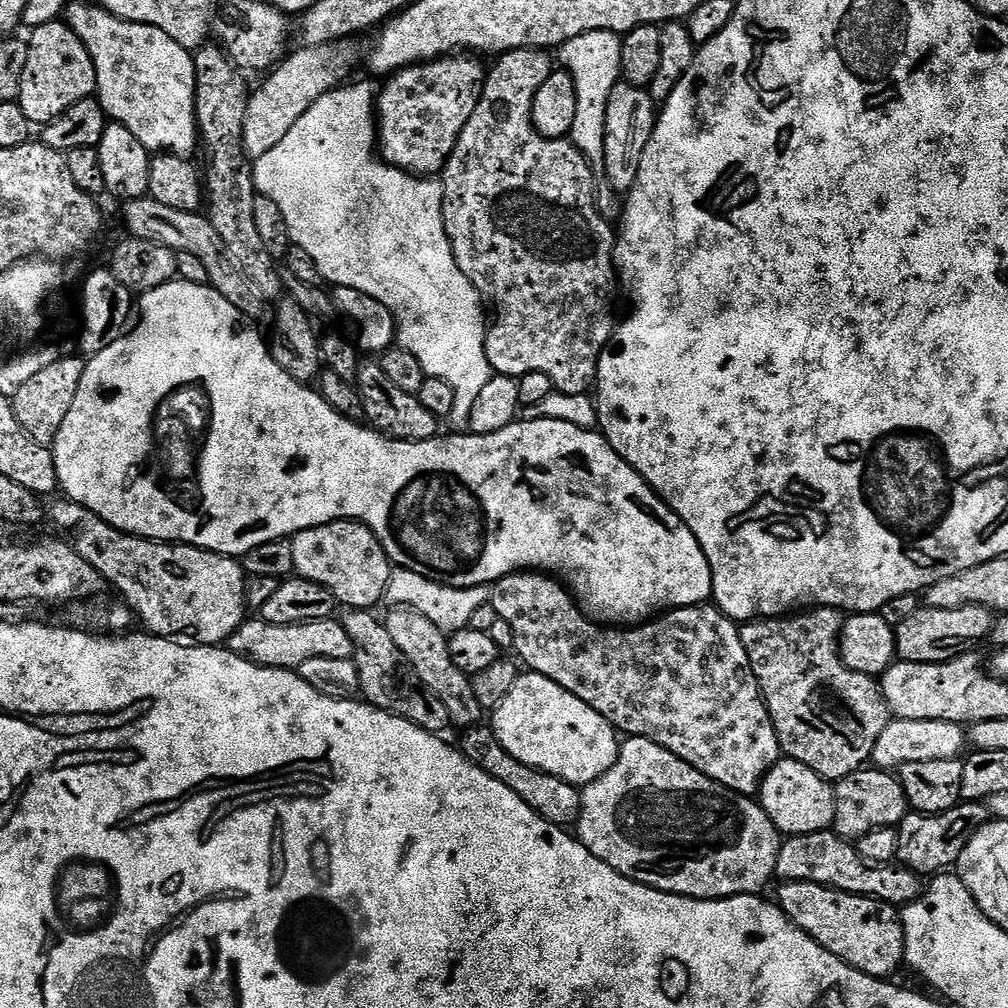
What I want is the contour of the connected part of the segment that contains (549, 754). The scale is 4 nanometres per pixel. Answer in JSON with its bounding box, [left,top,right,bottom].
[490,670,621,786]

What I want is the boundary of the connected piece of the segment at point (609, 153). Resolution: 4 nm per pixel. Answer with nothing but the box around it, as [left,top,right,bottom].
[604,82,658,194]

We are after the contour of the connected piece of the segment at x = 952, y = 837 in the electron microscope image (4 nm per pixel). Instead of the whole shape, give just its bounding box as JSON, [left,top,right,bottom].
[896,802,990,874]

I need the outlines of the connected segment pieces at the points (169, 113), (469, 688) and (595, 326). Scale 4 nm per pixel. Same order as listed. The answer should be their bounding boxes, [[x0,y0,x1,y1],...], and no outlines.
[[66,2,198,157],[383,606,486,730],[442,48,618,396]]

